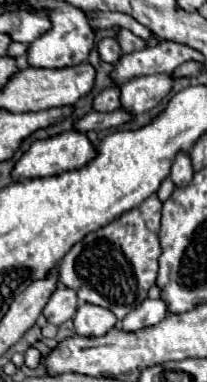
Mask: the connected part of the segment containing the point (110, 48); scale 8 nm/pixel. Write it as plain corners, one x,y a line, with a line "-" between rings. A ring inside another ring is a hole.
105,36
103,40
99,40
97,50
101,54
101,60
105,62
115,62
121,56
121,46
115,36

